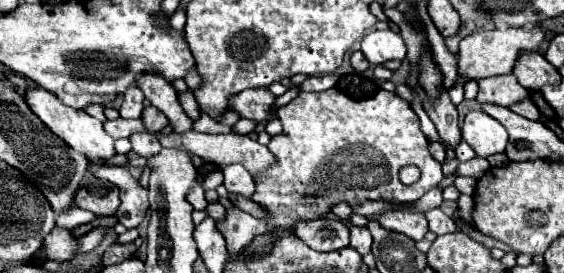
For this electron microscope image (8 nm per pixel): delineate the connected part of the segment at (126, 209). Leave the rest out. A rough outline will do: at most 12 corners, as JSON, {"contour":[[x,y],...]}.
{"contour":[[90,161],[88,171],[118,185],[116,217],[126,229],[146,217],[148,189],[124,167]]}

